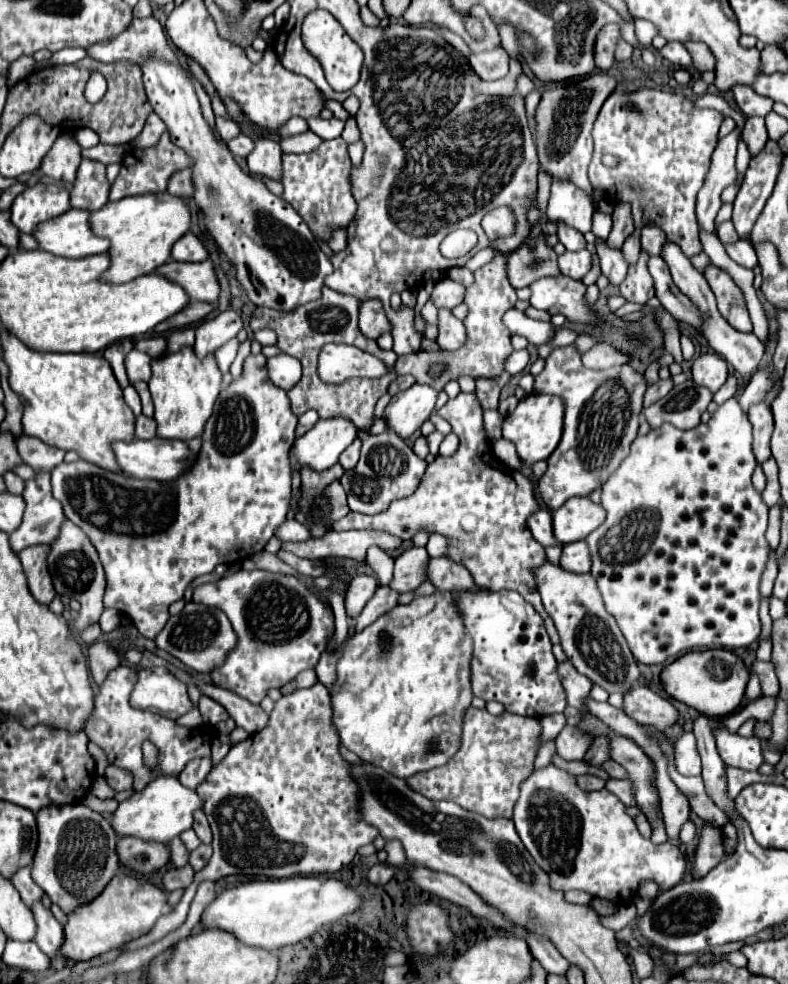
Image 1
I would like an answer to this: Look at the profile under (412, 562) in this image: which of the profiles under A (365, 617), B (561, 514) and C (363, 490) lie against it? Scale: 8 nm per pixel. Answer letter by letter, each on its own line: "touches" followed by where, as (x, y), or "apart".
A: touches (394, 590)
B: apart
C: apart

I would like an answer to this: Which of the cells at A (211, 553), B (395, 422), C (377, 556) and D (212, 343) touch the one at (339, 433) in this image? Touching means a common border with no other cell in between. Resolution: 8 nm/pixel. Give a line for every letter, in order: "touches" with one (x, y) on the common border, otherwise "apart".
A: touches (289, 454)
B: apart
C: apart
D: apart

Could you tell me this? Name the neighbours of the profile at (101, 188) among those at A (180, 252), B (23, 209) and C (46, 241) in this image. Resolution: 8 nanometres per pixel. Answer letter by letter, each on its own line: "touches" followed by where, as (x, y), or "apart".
A: apart
B: touches (69, 200)
C: touches (82, 209)

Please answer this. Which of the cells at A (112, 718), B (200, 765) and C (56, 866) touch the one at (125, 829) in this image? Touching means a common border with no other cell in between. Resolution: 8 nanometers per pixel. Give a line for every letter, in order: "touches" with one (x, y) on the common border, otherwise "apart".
A: touches (153, 779)
B: touches (184, 784)
C: touches (112, 828)

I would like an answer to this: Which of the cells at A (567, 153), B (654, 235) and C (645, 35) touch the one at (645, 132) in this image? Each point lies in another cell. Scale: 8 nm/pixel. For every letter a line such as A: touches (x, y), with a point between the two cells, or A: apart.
A: touches (592, 139)
B: touches (657, 226)
C: apart

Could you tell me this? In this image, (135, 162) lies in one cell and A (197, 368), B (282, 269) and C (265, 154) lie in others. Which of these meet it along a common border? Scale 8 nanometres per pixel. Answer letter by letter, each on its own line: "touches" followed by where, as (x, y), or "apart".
A: apart
B: touches (179, 148)
C: apart

